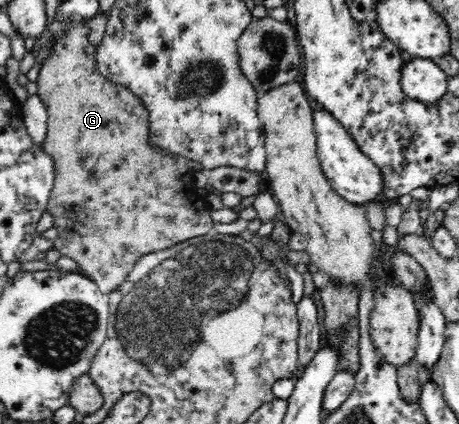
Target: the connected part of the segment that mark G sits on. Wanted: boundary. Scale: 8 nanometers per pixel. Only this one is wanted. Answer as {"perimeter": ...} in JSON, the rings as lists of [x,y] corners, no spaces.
{"perimeter":[[[69,16],[68,19],[67,29],[63,31],[61,36],[57,34],[55,40],[51,42],[47,57],[42,61],[39,75],[35,81],[37,85],[36,94],[41,98],[45,109],[47,109],[47,132],[45,132],[45,140],[41,142],[41,149],[51,156],[53,173],[55,173],[53,188],[47,200],[45,212],[53,216],[51,227],[57,230],[57,236],[52,240],[52,248],[59,251],[60,256],[72,258],[77,263],[78,271],[81,274],[93,280],[101,292],[109,294],[127,279],[139,257],[151,254],[151,252],[165,250],[165,248],[171,248],[174,244],[211,232],[214,223],[211,214],[214,209],[206,197],[200,196],[195,190],[194,169],[189,166],[187,159],[178,158],[175,154],[156,148],[150,143],[149,115],[142,100],[137,98],[126,86],[110,82],[99,73],[96,62],[96,45],[91,43],[88,37],[90,31],[87,25],[88,19],[80,18],[80,20],[77,20],[73,16]]]}

